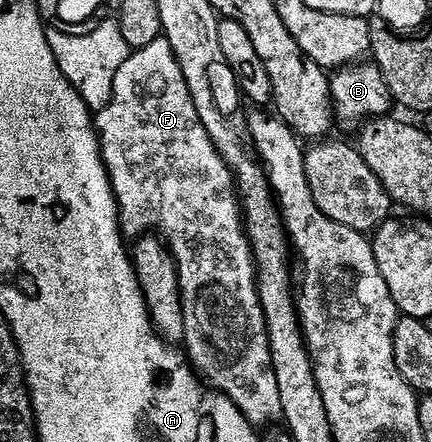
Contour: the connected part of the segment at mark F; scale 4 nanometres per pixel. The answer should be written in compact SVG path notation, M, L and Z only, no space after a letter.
M164 38L148 41L148 45L135 47L130 55L116 69L112 77L112 97L93 116L92 122L98 137L98 153L102 156L102 163L106 166L106 176L110 182L111 193L117 204L118 226L123 236L137 237L145 235L153 229L158 238L170 249L170 256L174 259L178 274L178 292L182 306L182 333L180 336L184 354L190 360L190 366L213 390L222 392L229 397L240 409L240 413L249 423L261 425L270 423L281 416L280 393L276 389L276 373L272 369L272 357L268 345L268 333L262 306L258 300L258 280L254 270L254 255L250 251L250 242L246 240L246 229L242 222L242 209L238 202L238 193L234 185L234 175L228 165L220 157L216 145L208 137L200 117L196 113L196 105L192 105L192 93L188 93L188 85L184 83L184 73L180 73L180 65L176 65L176 57L172 53L172 45Z

